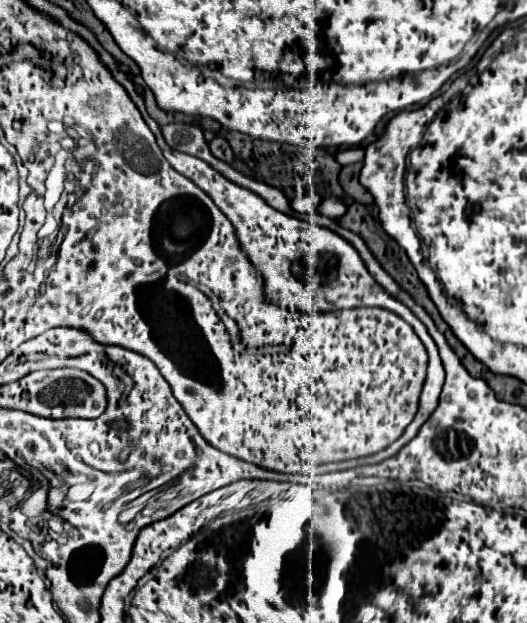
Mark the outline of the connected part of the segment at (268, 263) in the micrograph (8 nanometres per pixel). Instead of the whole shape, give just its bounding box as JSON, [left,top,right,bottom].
[112,59,444,474]

